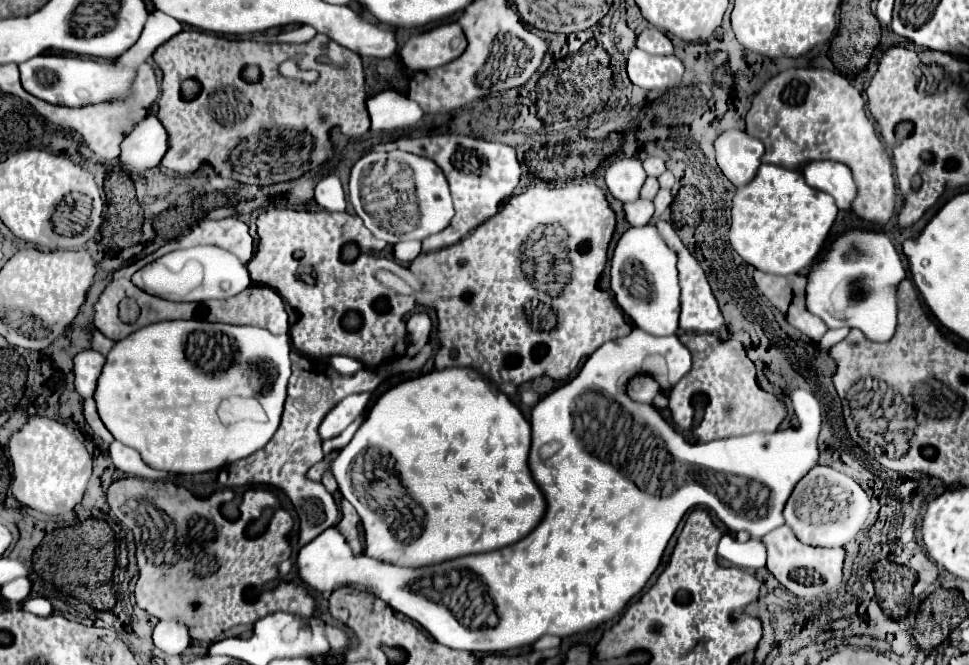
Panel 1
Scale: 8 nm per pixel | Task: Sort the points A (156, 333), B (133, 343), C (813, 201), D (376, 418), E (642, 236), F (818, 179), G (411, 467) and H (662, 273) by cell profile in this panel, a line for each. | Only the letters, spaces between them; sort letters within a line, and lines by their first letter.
A B
C
D G
E H
F

